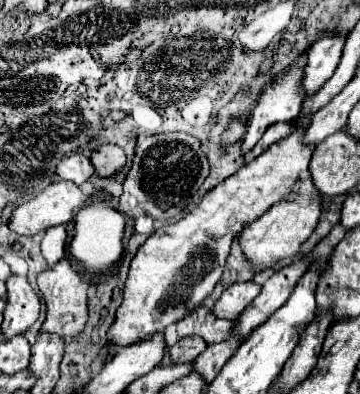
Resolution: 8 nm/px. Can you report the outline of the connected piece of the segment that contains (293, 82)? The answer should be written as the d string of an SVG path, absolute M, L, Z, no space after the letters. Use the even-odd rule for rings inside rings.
M291 66L285 74L275 76L273 82L265 88L251 112L247 134L241 144L243 154L251 152L267 126L275 122L289 122L299 116L301 104L305 100L305 88L301 86L303 76L303 68Z

